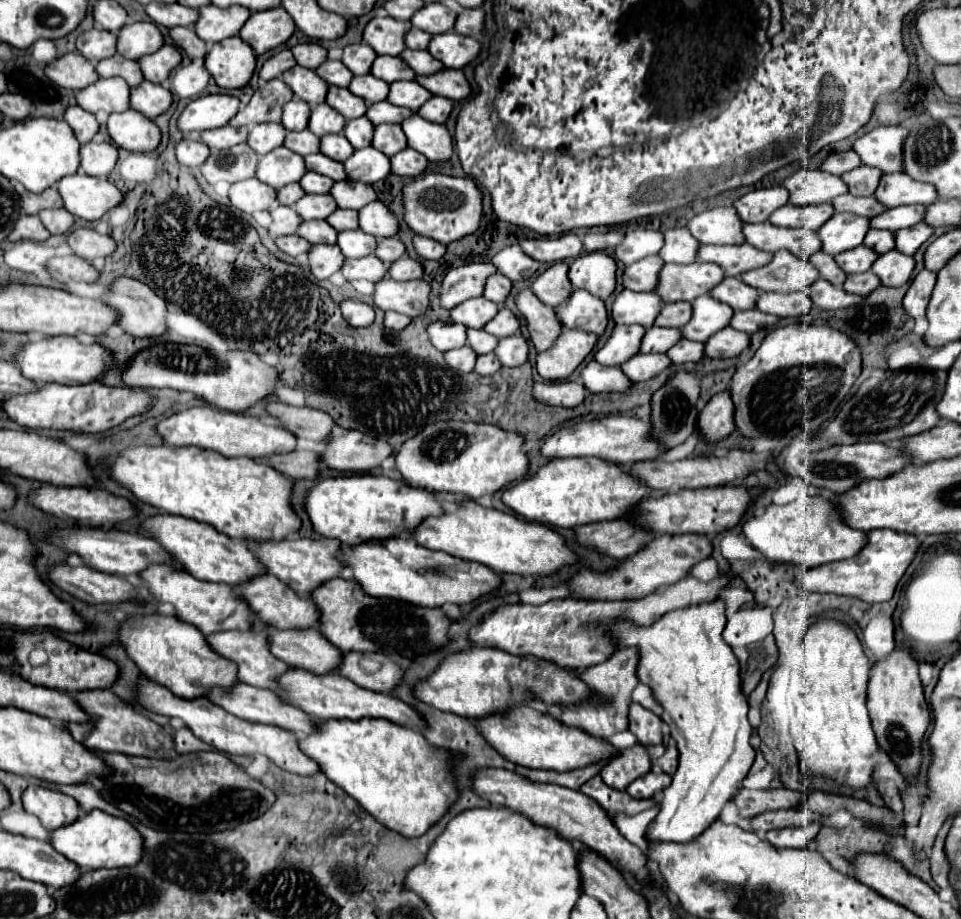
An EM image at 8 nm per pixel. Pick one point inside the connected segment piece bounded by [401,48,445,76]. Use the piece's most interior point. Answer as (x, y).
(420, 60)

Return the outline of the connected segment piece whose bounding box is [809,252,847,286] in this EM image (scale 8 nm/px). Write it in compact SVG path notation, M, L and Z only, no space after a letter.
M827 252L813 254L809 260L811 260L811 264L815 268L819 268L821 278L827 280L827 282L831 282L833 286L843 286L843 282L847 280L847 274L837 266L837 262L833 260L833 256L829 256Z

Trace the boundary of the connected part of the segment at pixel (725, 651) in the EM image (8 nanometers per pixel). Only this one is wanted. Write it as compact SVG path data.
M723 600L669 612L663 618L659 618L653 626L645 628L623 620L607 624L609 634L615 638L615 646L639 648L641 662L637 668L637 676L643 684L647 684L653 690L655 698L663 704L661 718L671 728L671 736L677 740L677 750L679 750L679 768L673 776L671 786L663 790L663 800L659 804L661 810L647 830L649 840L691 842L695 836L707 830L709 824L719 818L723 804L735 796L739 782L747 776L755 760L755 750L749 744L751 740L751 724L747 720L749 704L741 692L741 682L739 682L739 660L721 636L725 624L727 618Z

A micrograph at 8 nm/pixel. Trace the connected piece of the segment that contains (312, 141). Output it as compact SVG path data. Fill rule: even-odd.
M311 130L289 132L287 138L285 138L285 146L287 146L289 150L301 154L301 156L321 152L321 150L319 150L319 144L321 144L321 140L315 138L315 134L311 134Z

